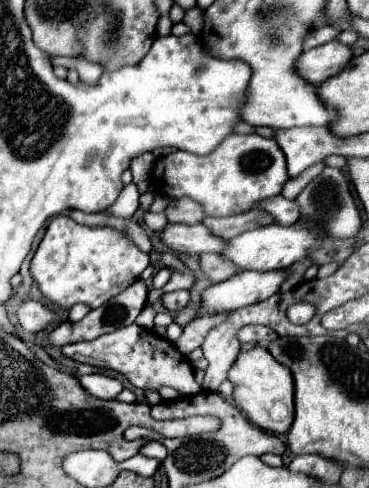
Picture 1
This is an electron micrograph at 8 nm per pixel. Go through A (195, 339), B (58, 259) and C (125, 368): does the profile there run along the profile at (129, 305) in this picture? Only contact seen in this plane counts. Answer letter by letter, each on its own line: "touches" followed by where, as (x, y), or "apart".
A: apart
B: touches (115, 295)
C: touches (97, 337)

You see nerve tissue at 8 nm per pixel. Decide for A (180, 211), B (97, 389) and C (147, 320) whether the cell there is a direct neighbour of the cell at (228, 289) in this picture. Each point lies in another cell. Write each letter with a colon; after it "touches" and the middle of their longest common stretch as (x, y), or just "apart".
A: apart
B: apart
C: apart

